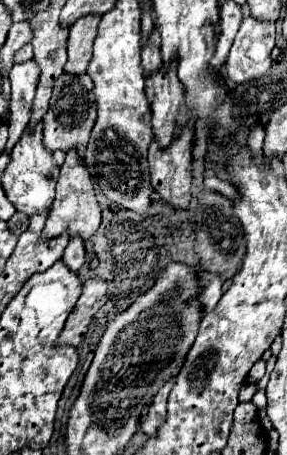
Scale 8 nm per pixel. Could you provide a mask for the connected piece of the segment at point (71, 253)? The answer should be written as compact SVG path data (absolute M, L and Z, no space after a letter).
M80 237L70 239L70 243L68 243L66 251L64 251L62 261L64 261L64 265L66 265L68 269L72 269L72 271L78 271L78 269L84 265L86 253L84 253L84 241L82 241Z

